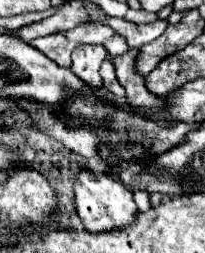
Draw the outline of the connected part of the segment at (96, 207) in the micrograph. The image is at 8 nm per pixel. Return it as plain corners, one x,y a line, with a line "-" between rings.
81,171
75,181
75,203
77,203
77,215
81,217
85,229
89,233
109,233
115,229
123,229
127,225
135,225
135,215
139,213
133,193
121,183
111,179
105,173
93,173
93,171

